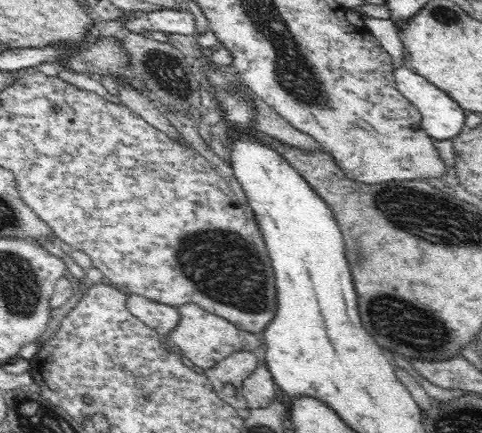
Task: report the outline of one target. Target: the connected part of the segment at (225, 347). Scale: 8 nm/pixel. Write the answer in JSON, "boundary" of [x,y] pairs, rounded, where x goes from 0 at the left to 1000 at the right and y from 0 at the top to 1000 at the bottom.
{"boundary":[[[409,700],[376,702],[367,709],[371,737],[365,753],[351,767],[349,785],[363,794],[376,813],[419,852],[444,850],[446,841],[483,813],[521,811],[544,794],[539,774],[508,764],[500,755],[479,746],[475,737],[450,730],[427,711],[413,709]]]}

